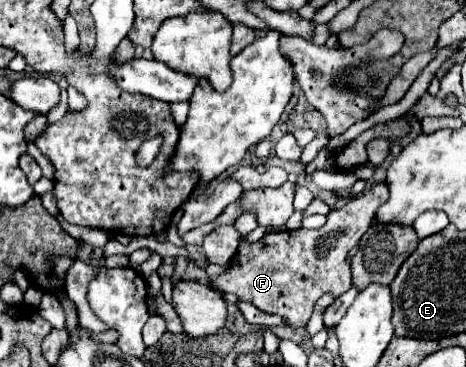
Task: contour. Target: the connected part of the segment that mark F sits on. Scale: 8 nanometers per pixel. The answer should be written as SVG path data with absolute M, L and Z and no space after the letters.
M377 183L363 195L351 199L345 207L333 209L321 229L301 227L297 231L267 233L257 243L241 241L237 249L239 253L231 261L231 269L213 279L213 287L249 301L265 313L279 315L289 327L305 327L313 313L315 301L323 293L333 293L339 297L351 287L347 253L371 227L375 211L387 201L387 195L387 185Z

